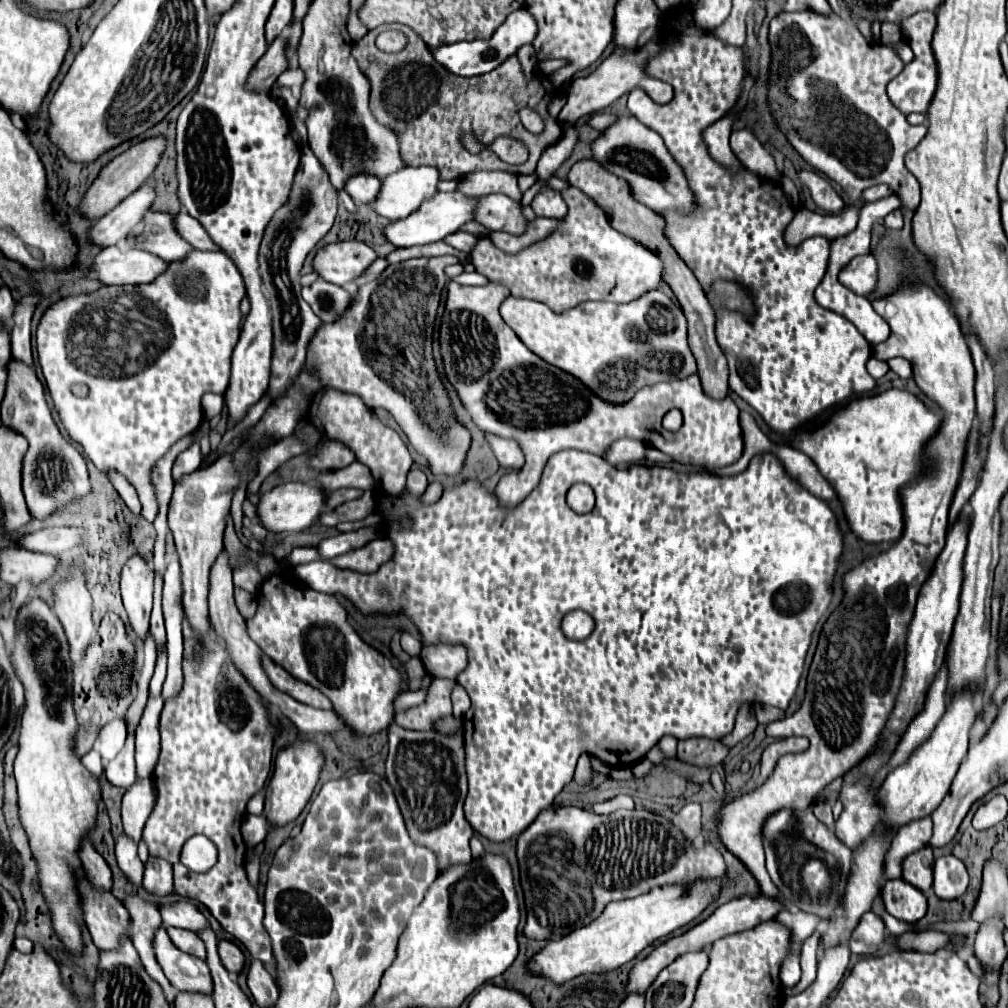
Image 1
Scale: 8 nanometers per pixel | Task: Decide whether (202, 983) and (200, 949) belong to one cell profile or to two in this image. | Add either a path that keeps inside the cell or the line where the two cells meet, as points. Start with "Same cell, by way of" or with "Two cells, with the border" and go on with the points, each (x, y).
Two cells, with the border (165, 927), (171, 943), (178, 950), (206, 961)

